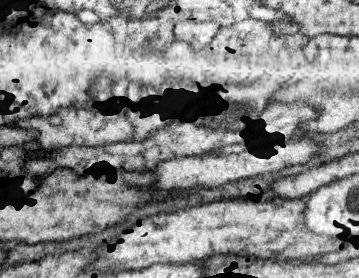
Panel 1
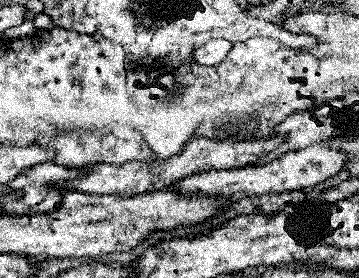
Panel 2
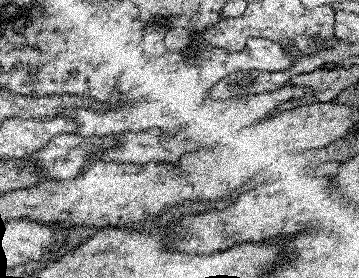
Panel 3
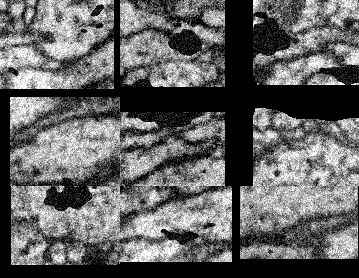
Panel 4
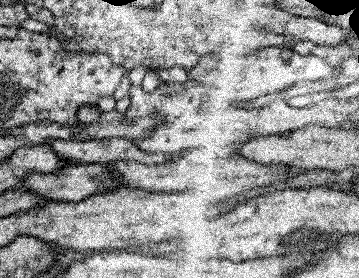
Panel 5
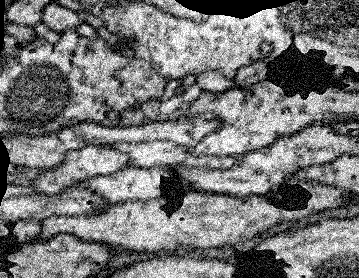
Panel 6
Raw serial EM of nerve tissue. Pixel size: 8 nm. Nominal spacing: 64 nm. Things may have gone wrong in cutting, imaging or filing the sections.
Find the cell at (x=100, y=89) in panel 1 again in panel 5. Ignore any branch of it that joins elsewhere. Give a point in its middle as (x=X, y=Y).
(x=90, y=114)

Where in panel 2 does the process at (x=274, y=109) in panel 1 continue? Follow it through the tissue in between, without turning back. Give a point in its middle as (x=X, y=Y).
(x=301, y=130)

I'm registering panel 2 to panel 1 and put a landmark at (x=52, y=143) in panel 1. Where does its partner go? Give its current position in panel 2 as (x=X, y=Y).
(x=62, y=159)

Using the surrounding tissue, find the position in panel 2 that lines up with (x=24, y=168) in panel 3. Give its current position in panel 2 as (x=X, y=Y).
(x=12, y=200)

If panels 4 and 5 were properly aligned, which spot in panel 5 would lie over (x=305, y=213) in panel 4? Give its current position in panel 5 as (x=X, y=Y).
(x=146, y=229)

